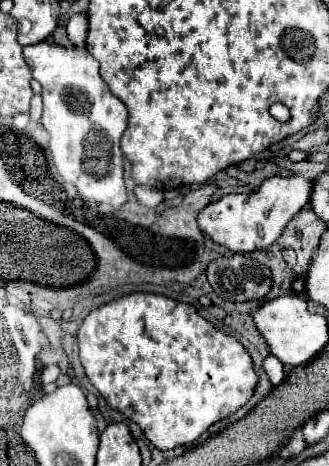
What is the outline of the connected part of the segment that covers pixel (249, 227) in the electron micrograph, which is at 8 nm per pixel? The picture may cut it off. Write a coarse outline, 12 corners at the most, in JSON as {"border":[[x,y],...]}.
{"border":[[271,176],[197,224],[231,252],[269,248],[309,202],[311,180]]}

